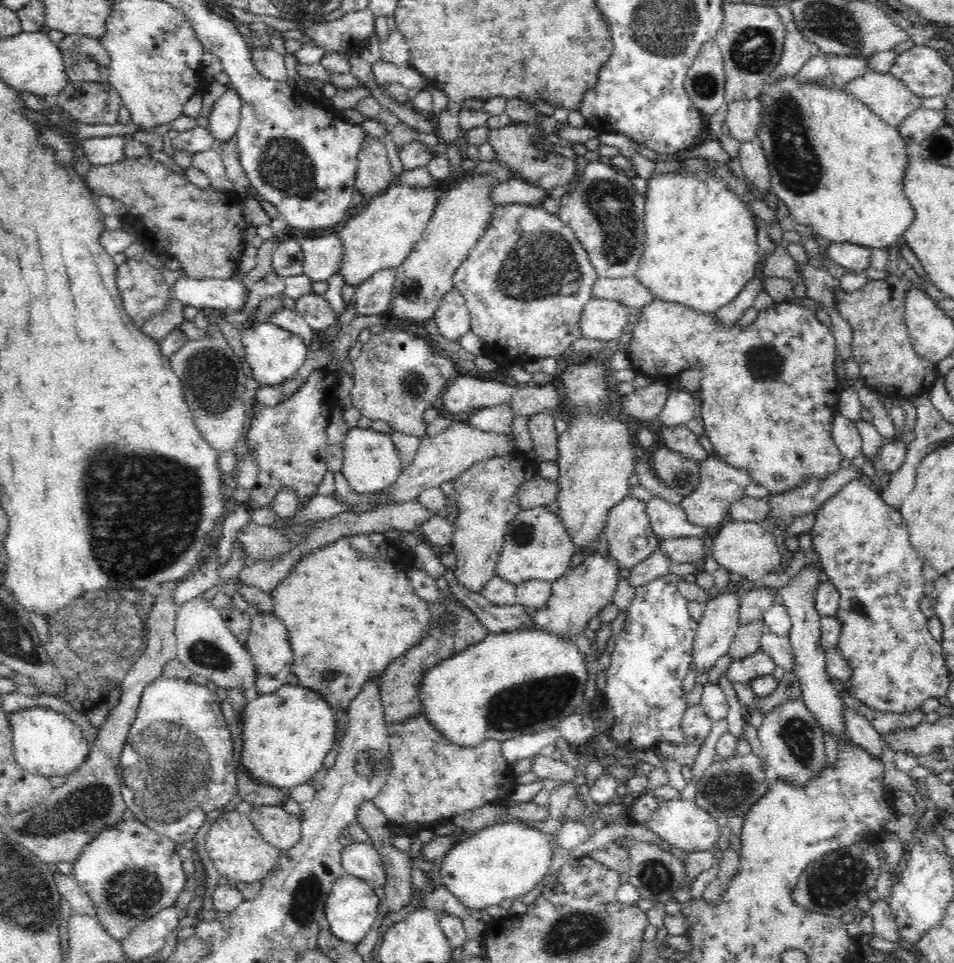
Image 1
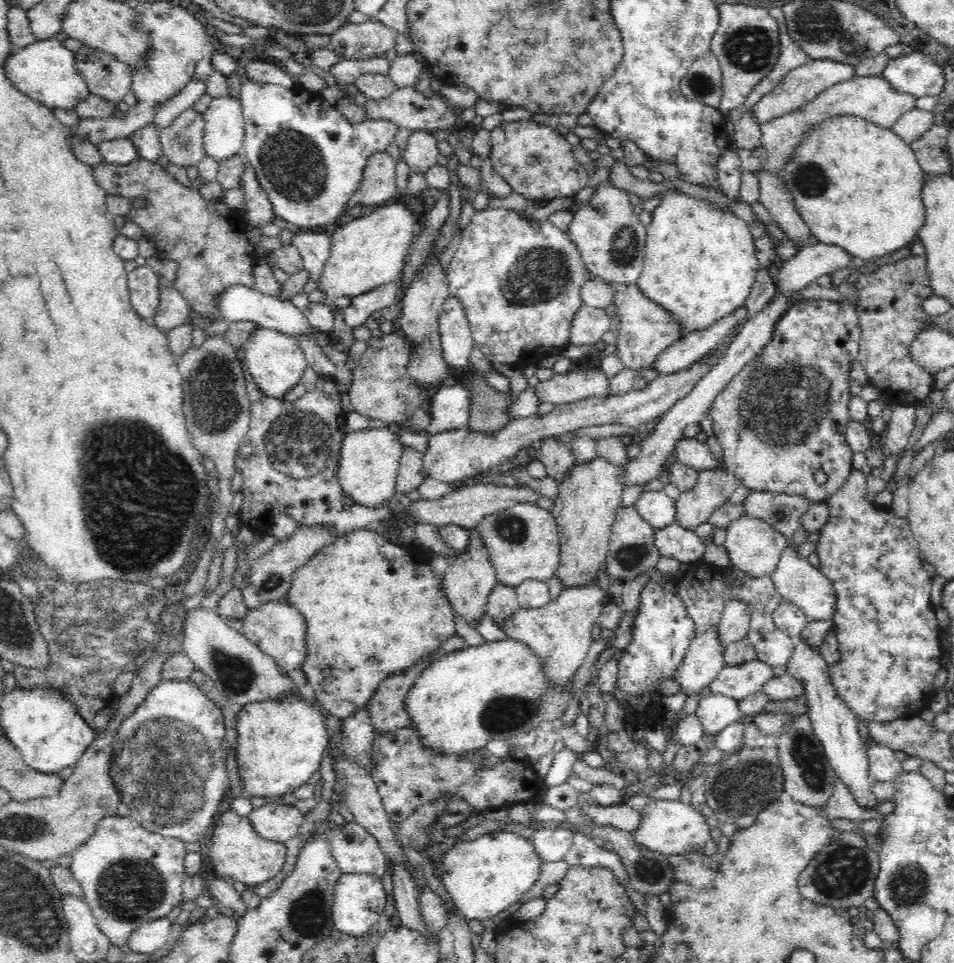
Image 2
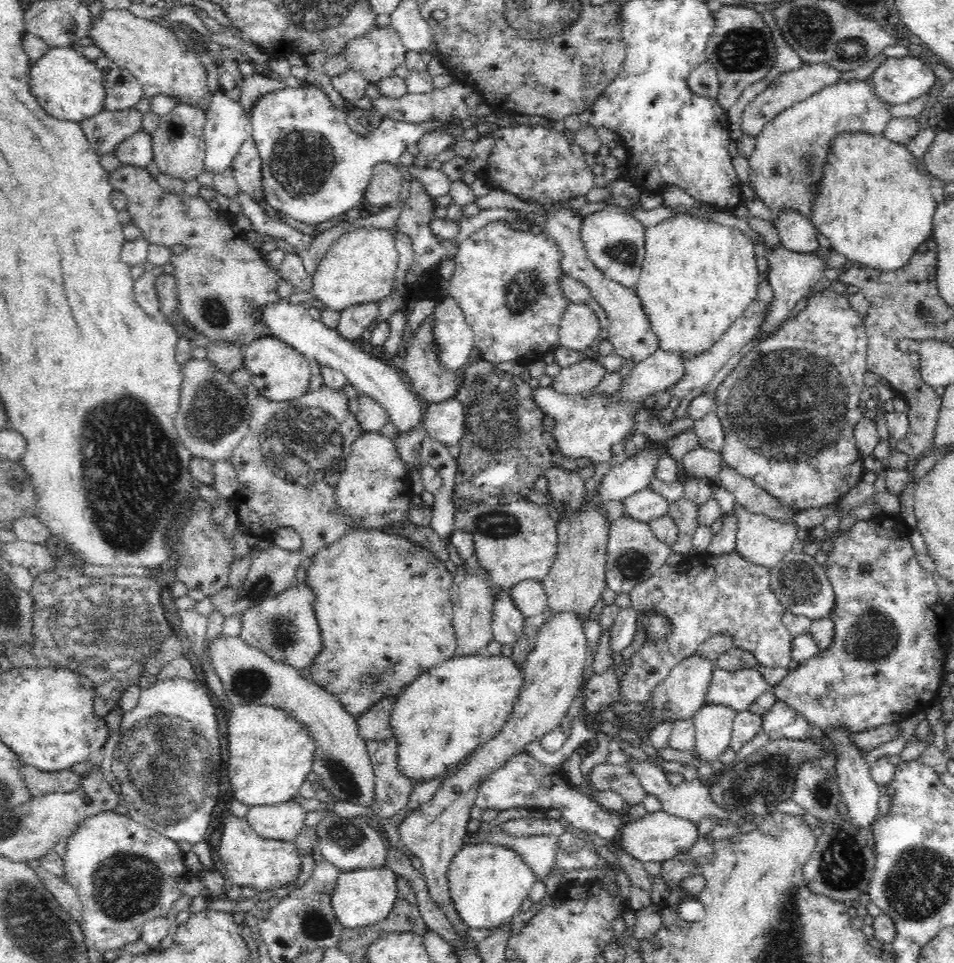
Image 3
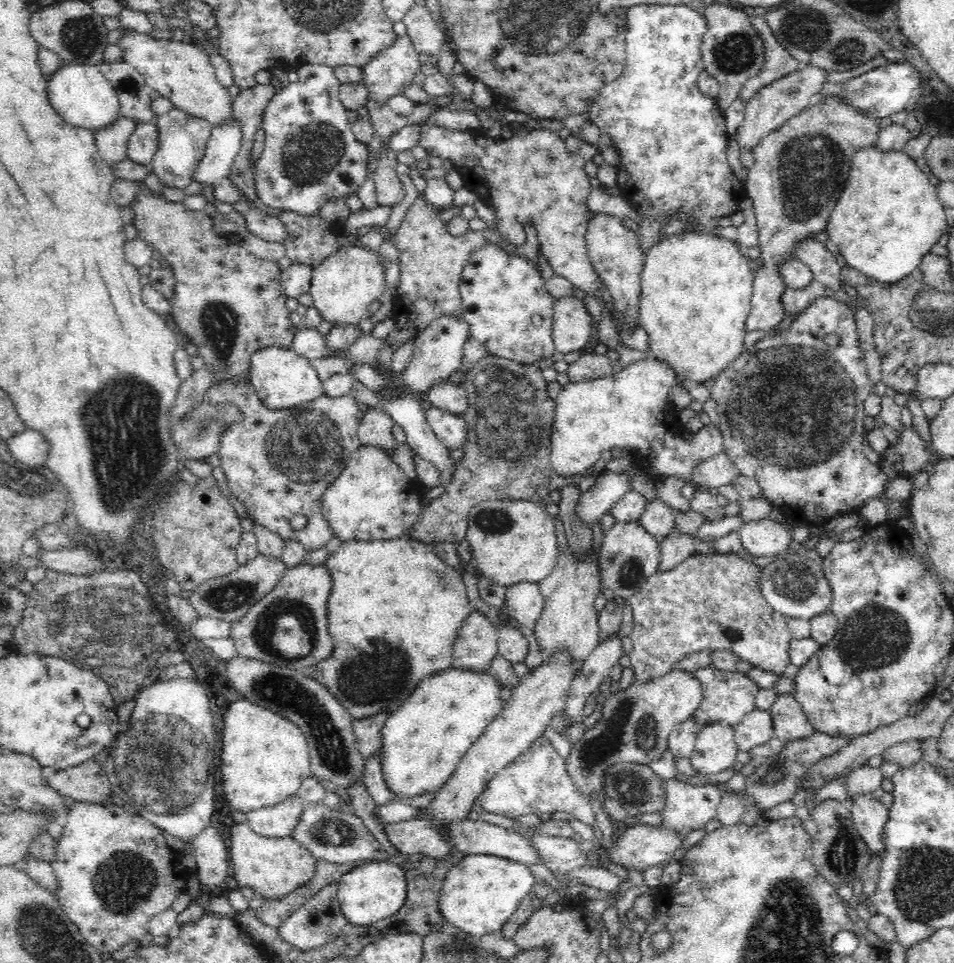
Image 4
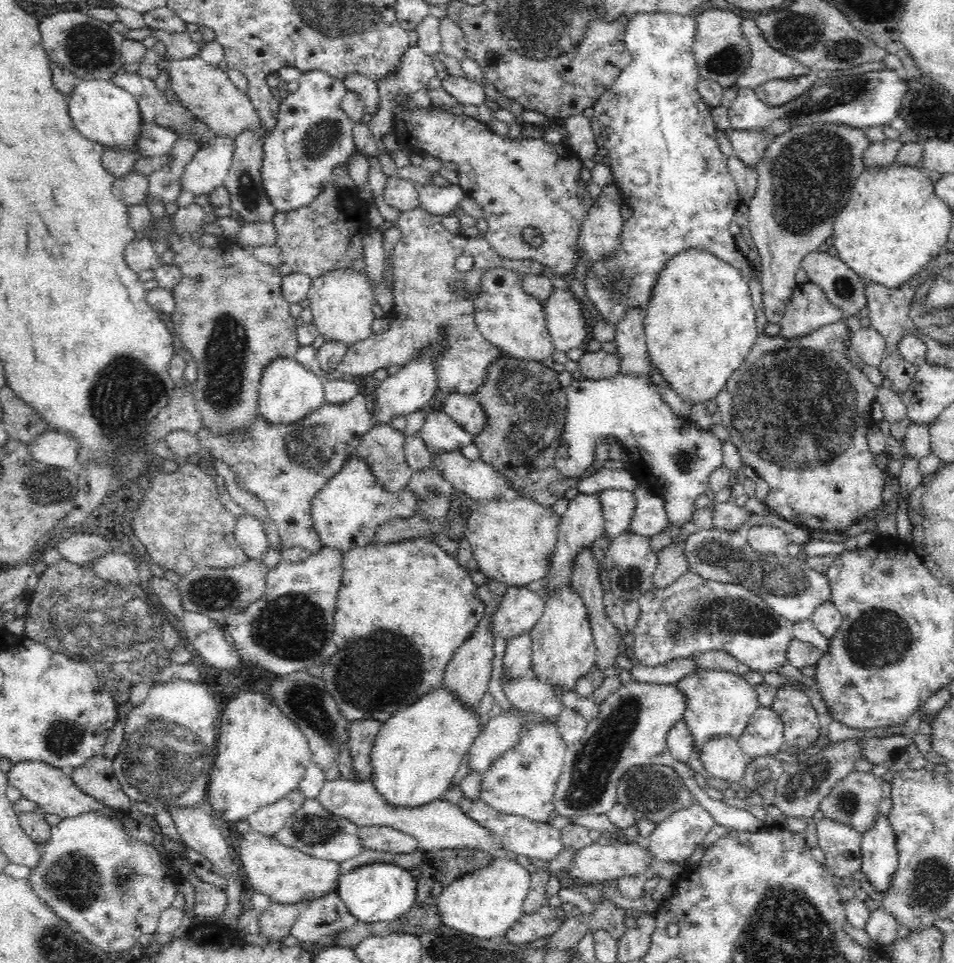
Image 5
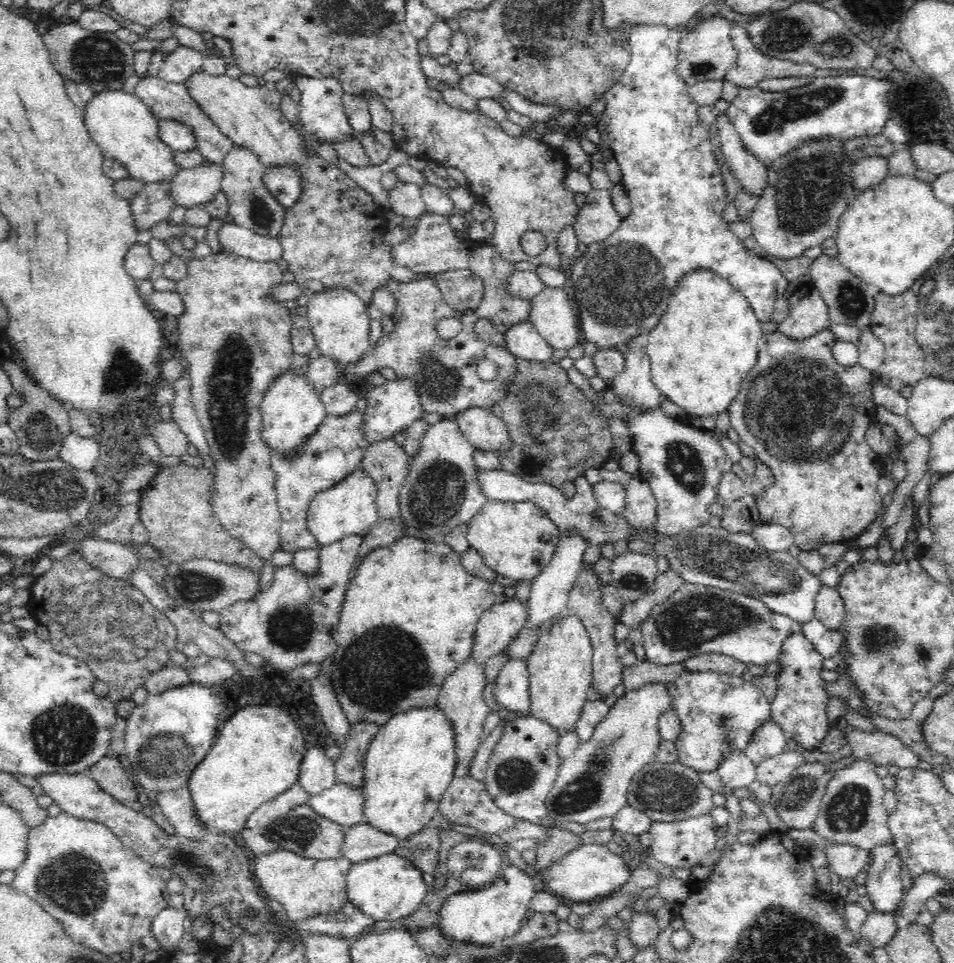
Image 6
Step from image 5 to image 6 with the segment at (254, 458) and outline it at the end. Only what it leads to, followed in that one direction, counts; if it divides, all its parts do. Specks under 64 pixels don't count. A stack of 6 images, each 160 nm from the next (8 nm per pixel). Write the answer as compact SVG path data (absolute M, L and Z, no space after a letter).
M352 410L348 416L336 418L327 414L321 428L308 440L308 444L298 452L296 458L286 460L272 452L272 469L276 471L276 493L282 515L280 526L280 548L284 552L295 554L298 550L319 548L314 536L307 527L309 504L317 493L322 492L344 480L354 470L361 468L369 443L364 439L363 413Z

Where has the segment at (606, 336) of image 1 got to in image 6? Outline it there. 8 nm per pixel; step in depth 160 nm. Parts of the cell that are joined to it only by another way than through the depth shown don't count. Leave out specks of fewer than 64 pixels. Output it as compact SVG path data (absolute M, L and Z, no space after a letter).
M545 288L529 301L529 321L536 332L555 349L568 350L579 343L578 316L572 309L572 299L563 288Z

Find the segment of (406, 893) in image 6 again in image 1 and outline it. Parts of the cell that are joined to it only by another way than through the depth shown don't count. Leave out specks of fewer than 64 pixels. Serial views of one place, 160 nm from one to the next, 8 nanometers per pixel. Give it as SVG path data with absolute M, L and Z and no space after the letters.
M346 874L338 878L332 885L328 900L326 900L325 914L329 928L336 937L350 943L359 943L374 926L376 915L379 913L378 894L369 882Z

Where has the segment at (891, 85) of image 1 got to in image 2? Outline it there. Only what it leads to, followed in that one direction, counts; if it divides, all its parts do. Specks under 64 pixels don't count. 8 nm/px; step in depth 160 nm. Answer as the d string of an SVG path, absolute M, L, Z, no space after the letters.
M881 75L852 77L844 82L833 84L825 88L814 100L808 101L805 105L776 117L774 120L761 125L761 144L750 151L739 150L742 167L757 178L765 173L775 173L777 178L780 168L790 165L795 160L797 151L805 144L804 140L808 134L818 128L820 124L826 124L830 118L840 116L853 116L871 122L882 128L892 129L895 122L915 106L917 98L910 94L896 92L890 83L886 82Z

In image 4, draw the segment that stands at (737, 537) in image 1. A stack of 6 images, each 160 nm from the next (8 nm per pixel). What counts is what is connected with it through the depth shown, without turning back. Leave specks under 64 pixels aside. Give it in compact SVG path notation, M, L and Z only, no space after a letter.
M756 514L738 530L738 533L742 546L752 556L769 558L789 548L792 542L792 531L796 527L797 524L793 521L788 520L782 524L768 516L761 519Z

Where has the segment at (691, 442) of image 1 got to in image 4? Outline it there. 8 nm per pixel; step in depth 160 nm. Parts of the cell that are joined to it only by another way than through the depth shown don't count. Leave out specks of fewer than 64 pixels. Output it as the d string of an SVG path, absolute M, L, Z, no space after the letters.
M723 450L714 458L708 458L706 462L702 462L692 475L694 475L693 482L697 488L710 490L732 484L740 475L740 471Z

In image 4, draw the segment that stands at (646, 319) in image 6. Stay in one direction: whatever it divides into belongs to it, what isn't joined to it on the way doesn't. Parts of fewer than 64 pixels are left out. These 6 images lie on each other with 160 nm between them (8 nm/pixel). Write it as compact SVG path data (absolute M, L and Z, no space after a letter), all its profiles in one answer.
M638 4L627 10L627 35L626 35L626 68L622 74L604 87L598 98L592 104L591 122L600 127L602 132L609 134L612 138L612 147L620 154L620 164L617 166L617 187L620 195L630 203L636 210L636 221L638 230L634 230L633 235L637 240L639 250L644 258L650 254L650 250L660 242L670 236L678 236L682 233L706 234L718 237L721 226L716 223L716 218L731 217L739 211L740 202L747 198L745 184L736 178L732 172L727 158L727 144L730 137L725 132L725 121L723 111L719 109L714 98L706 96L698 86L698 76L705 71L705 64L702 58L701 42L706 32L706 19L704 15L698 13L690 6L664 6L663 4Z

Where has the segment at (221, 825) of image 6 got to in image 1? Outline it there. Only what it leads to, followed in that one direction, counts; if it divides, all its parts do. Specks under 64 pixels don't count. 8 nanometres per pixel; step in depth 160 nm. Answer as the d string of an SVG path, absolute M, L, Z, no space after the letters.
M285 685L275 692L260 695L248 702L242 714L241 735L243 736L240 767L258 785L268 784L274 788L289 788L310 781L324 766L328 752L335 750L336 719L333 711L320 695L310 689Z

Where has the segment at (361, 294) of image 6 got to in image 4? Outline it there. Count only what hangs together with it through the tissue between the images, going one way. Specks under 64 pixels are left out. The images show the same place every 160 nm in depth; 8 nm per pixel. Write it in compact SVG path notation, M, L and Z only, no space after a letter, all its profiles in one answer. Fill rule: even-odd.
M121 26L120 29L126 29L126 36L120 42L116 42L126 51L124 61L134 65L147 77L147 85L150 88L170 98L176 108L207 120L213 126L235 120L233 117L235 98L230 95L229 89L224 84L218 82L210 58L204 49L183 41L152 38L148 34ZM288 211L280 212L278 221L286 230L286 236L283 238L283 244L286 248L285 256L292 263L303 264L303 266L308 266L314 270L343 248L338 238L346 233L344 223L330 224L318 213L312 214L312 216L302 216L296 212Z

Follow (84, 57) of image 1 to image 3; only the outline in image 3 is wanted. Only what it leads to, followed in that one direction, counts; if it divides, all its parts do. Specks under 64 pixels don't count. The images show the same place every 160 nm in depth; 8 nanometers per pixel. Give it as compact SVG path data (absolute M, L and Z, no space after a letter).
M102 56L94 63L104 75L105 110L124 110L133 113L134 106L144 97L144 89L140 81L127 68L122 68L110 57Z

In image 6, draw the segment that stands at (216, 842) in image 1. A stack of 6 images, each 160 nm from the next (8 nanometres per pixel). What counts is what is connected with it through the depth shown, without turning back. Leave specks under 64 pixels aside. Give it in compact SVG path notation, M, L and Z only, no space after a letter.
M289 850L262 854L252 859L256 880L268 899L278 901L295 924L320 915L338 915L350 897L346 891L346 874L353 862L344 857L328 860L302 858Z

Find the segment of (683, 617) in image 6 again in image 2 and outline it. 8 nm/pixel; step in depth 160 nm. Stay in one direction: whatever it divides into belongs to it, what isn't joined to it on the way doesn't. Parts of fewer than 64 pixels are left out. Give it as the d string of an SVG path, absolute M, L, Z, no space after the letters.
M702 558L683 565L674 581L674 595L685 606L687 615L696 628L696 636L704 635L719 626L726 602L743 602L747 606L750 622L747 638L755 648L757 660L772 669L778 666L788 667L795 652L796 639L781 634L774 622L774 612L783 601L783 596L777 591L771 575L754 576L732 562L722 568L705 562Z

